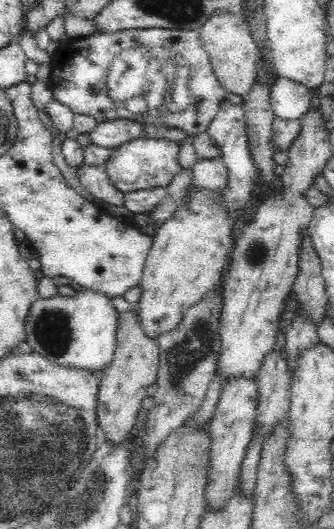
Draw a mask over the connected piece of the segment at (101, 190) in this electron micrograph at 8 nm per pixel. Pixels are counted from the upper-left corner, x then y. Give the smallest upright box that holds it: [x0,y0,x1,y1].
[76,165,125,206]

